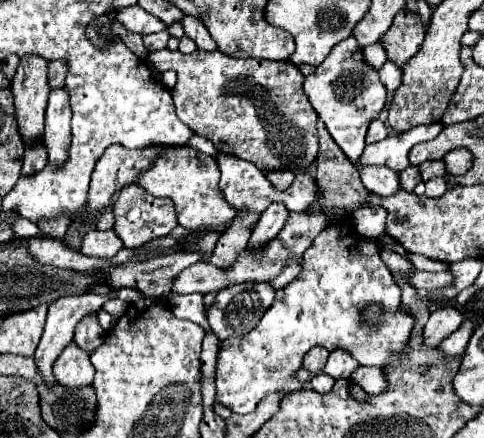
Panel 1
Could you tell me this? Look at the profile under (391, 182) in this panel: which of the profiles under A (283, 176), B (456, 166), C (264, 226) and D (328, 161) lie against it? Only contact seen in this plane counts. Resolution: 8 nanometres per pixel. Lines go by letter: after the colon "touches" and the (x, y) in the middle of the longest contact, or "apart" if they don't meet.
A: apart
B: apart
C: apart
D: touches (362, 182)

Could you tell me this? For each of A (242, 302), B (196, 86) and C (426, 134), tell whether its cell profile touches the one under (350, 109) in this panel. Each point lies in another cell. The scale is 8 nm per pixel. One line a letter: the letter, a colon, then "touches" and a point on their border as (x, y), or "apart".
A: apart
B: touches (309, 99)
C: touches (360, 154)

